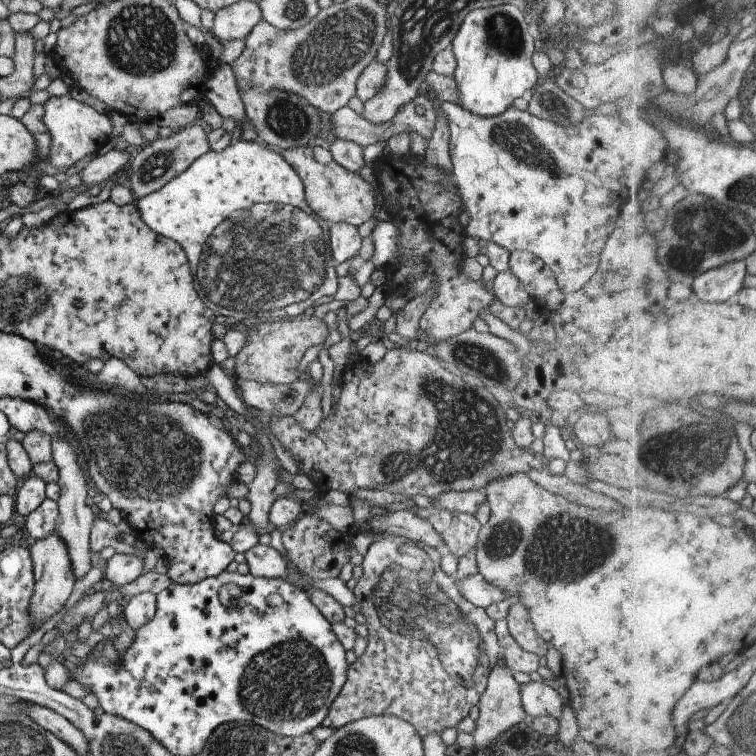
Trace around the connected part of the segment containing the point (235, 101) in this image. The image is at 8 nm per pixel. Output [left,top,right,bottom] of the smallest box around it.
[204,62,269,148]

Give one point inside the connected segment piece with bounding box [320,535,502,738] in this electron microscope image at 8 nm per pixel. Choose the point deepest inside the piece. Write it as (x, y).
(429, 651)

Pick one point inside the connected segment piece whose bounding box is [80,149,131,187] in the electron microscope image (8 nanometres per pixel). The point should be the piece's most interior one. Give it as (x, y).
(101, 169)

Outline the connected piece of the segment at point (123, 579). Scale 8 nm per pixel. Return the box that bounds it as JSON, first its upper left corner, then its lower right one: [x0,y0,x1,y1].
[102,553,143,587]

